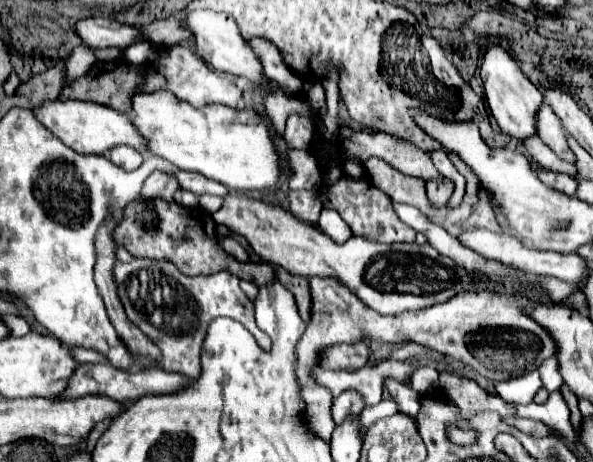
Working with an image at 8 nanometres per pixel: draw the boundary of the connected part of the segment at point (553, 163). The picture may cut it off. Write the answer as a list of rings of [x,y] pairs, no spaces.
[[[536,136],[536,138],[526,138],[526,142],[520,142],[520,144],[528,150],[530,158],[532,158],[534,162],[538,162],[540,166],[544,166],[544,168],[548,168],[548,170],[554,170],[554,172],[566,172],[566,174],[574,174],[574,176],[576,176],[576,168],[574,168],[572,164],[560,160],[558,156],[554,156],[554,154],[542,144],[542,140],[540,140],[538,136]]]

